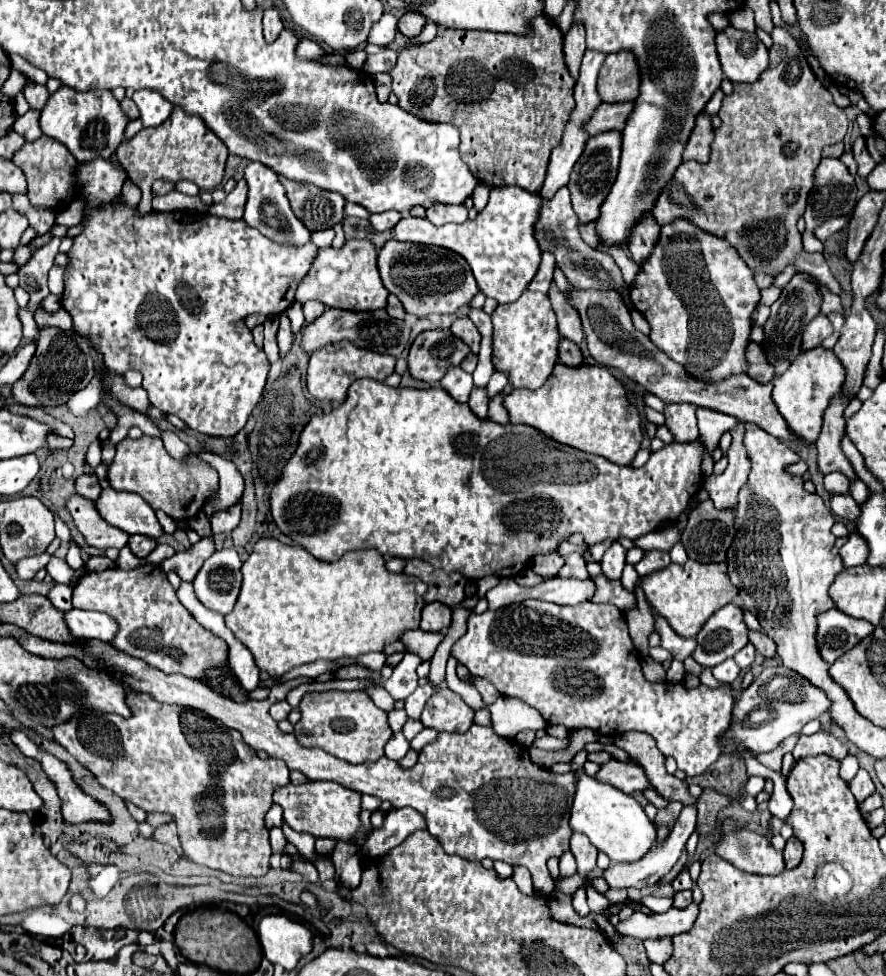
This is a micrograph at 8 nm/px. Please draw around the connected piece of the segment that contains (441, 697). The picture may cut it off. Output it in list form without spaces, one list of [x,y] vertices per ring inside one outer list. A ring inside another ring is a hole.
[[[449,688],[437,690],[425,704],[423,726],[439,732],[467,732],[473,724],[475,710]]]

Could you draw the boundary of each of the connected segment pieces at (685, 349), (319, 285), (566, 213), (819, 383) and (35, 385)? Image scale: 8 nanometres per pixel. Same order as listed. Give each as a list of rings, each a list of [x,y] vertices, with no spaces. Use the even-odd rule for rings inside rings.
[[[675,220],[661,228],[661,238],[641,266],[635,282],[629,286],[633,306],[645,316],[651,326],[649,338],[675,362],[681,362],[689,374],[701,380],[723,380],[731,374],[745,372],[745,348],[751,332],[751,312],[759,302],[759,288],[751,270],[741,262],[733,246],[725,240],[699,230],[687,220]]]
[[[347,240],[343,248],[323,248],[317,252],[309,274],[301,280],[297,288],[297,302],[319,300],[329,308],[341,310],[379,310],[387,306],[387,288],[379,278],[377,268],[377,248],[371,240]]]
[[[563,186],[551,200],[543,200],[543,208],[541,208],[541,218],[535,224],[535,236],[537,242],[541,246],[543,252],[551,252],[557,260],[557,266],[565,272],[567,280],[571,284],[575,284],[577,288],[589,290],[617,290],[623,284],[623,276],[619,266],[613,262],[613,258],[609,258],[609,254],[593,250],[591,246],[587,246],[579,232],[577,232],[577,214],[571,208],[571,198],[569,198],[569,188]]]
[[[817,346],[813,350],[803,350],[789,366],[785,374],[773,380],[773,400],[781,412],[781,416],[787,420],[789,428],[805,438],[807,442],[815,442],[821,424],[823,424],[823,412],[827,410],[833,396],[841,392],[841,386],[845,382],[845,366],[841,366],[841,360],[833,354],[833,350]]]
[[[41,328],[37,338],[37,352],[27,368],[27,372],[13,384],[13,398],[25,406],[61,406],[77,392],[89,386],[95,376],[95,362],[91,346],[85,338],[73,336],[73,332],[61,328]],[[81,342],[81,344],[79,344]]]

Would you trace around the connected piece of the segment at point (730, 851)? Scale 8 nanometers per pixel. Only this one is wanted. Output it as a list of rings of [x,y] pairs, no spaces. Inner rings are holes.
[[[729,820],[725,822],[723,828],[725,828],[725,836],[717,844],[717,854],[721,858],[725,858],[727,862],[733,862],[735,868],[739,868],[743,872],[751,872],[751,874],[781,874],[785,870],[783,854],[777,852],[765,836],[735,828],[735,824],[729,822]]]

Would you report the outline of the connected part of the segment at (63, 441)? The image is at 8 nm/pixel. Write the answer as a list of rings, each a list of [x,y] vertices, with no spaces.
[[[53,434],[47,438],[47,448],[49,450],[59,450],[59,448],[71,448],[73,446],[73,440],[71,438],[63,438],[59,434]]]

